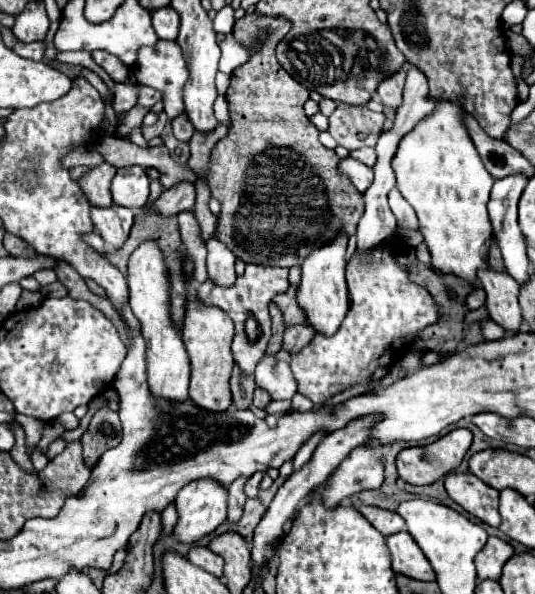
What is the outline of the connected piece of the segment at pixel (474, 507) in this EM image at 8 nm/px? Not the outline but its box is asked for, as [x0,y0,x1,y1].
[445,473,501,527]

